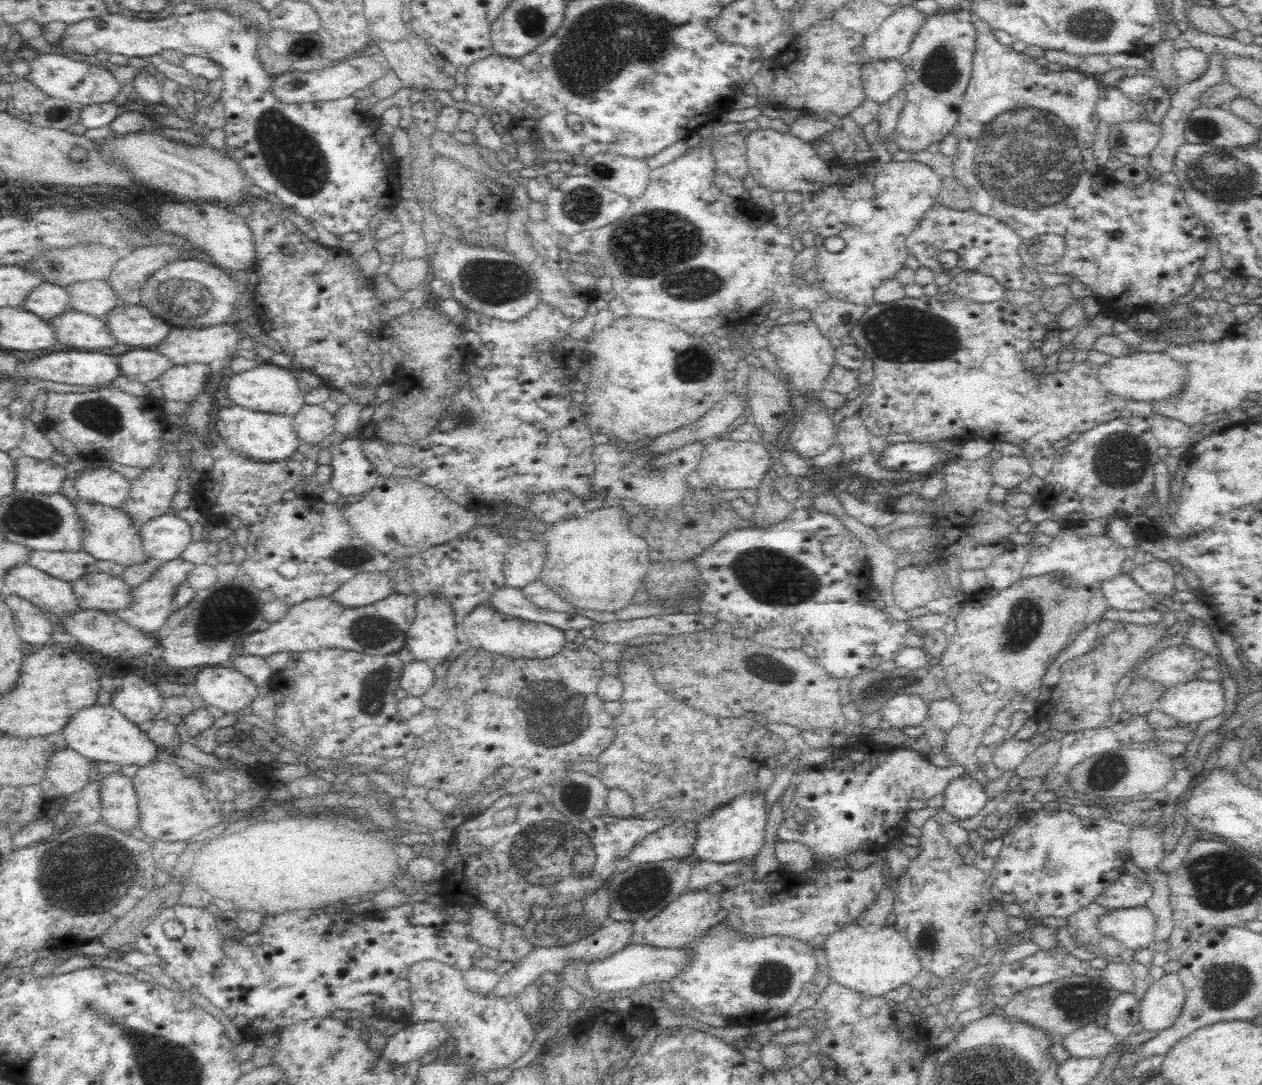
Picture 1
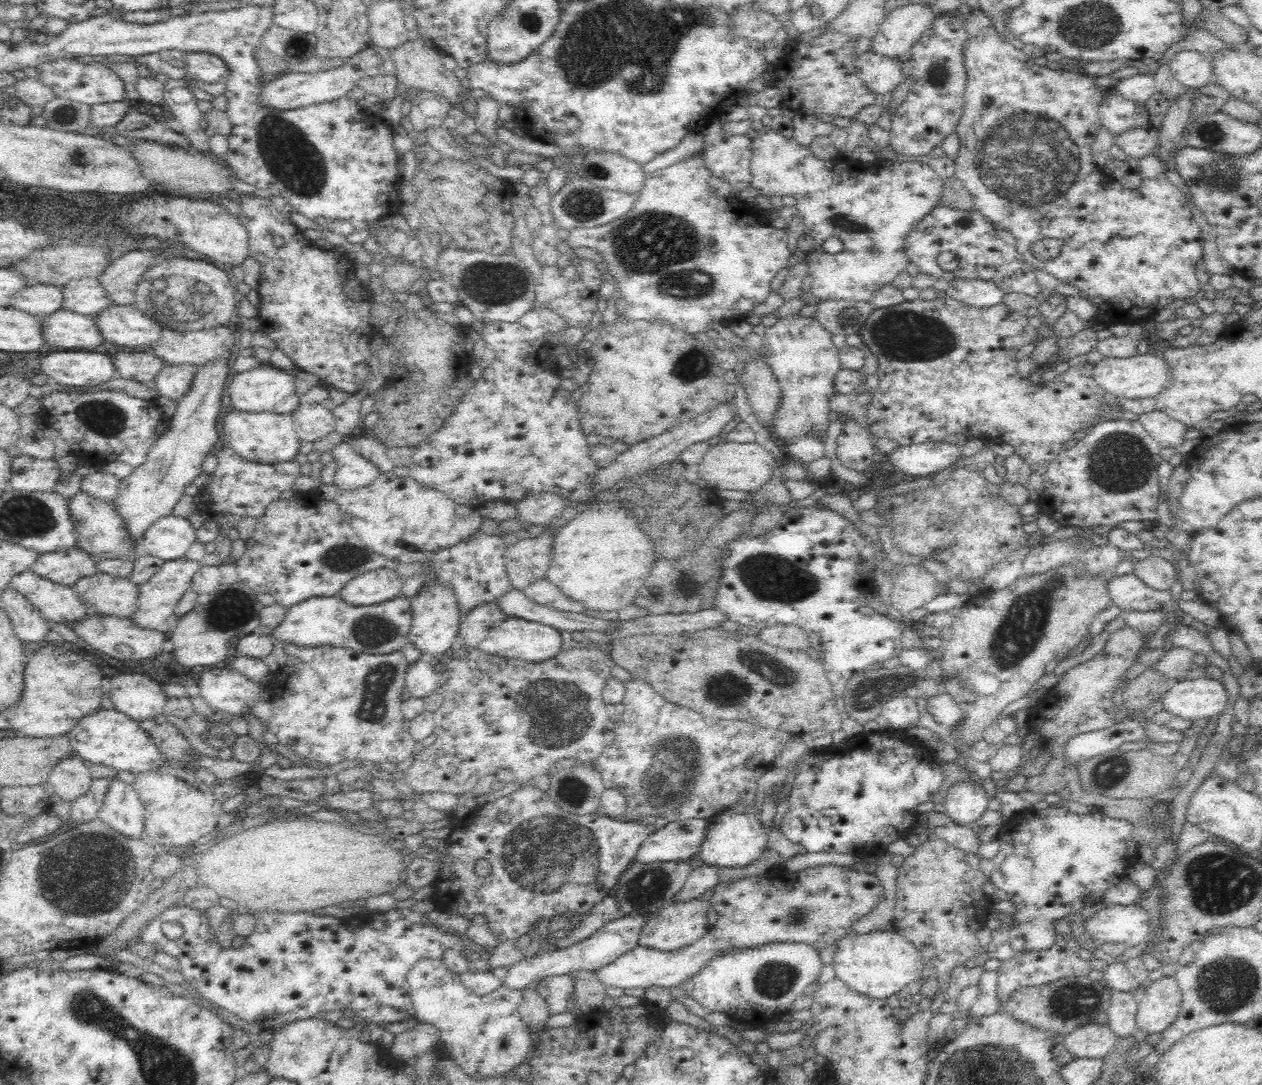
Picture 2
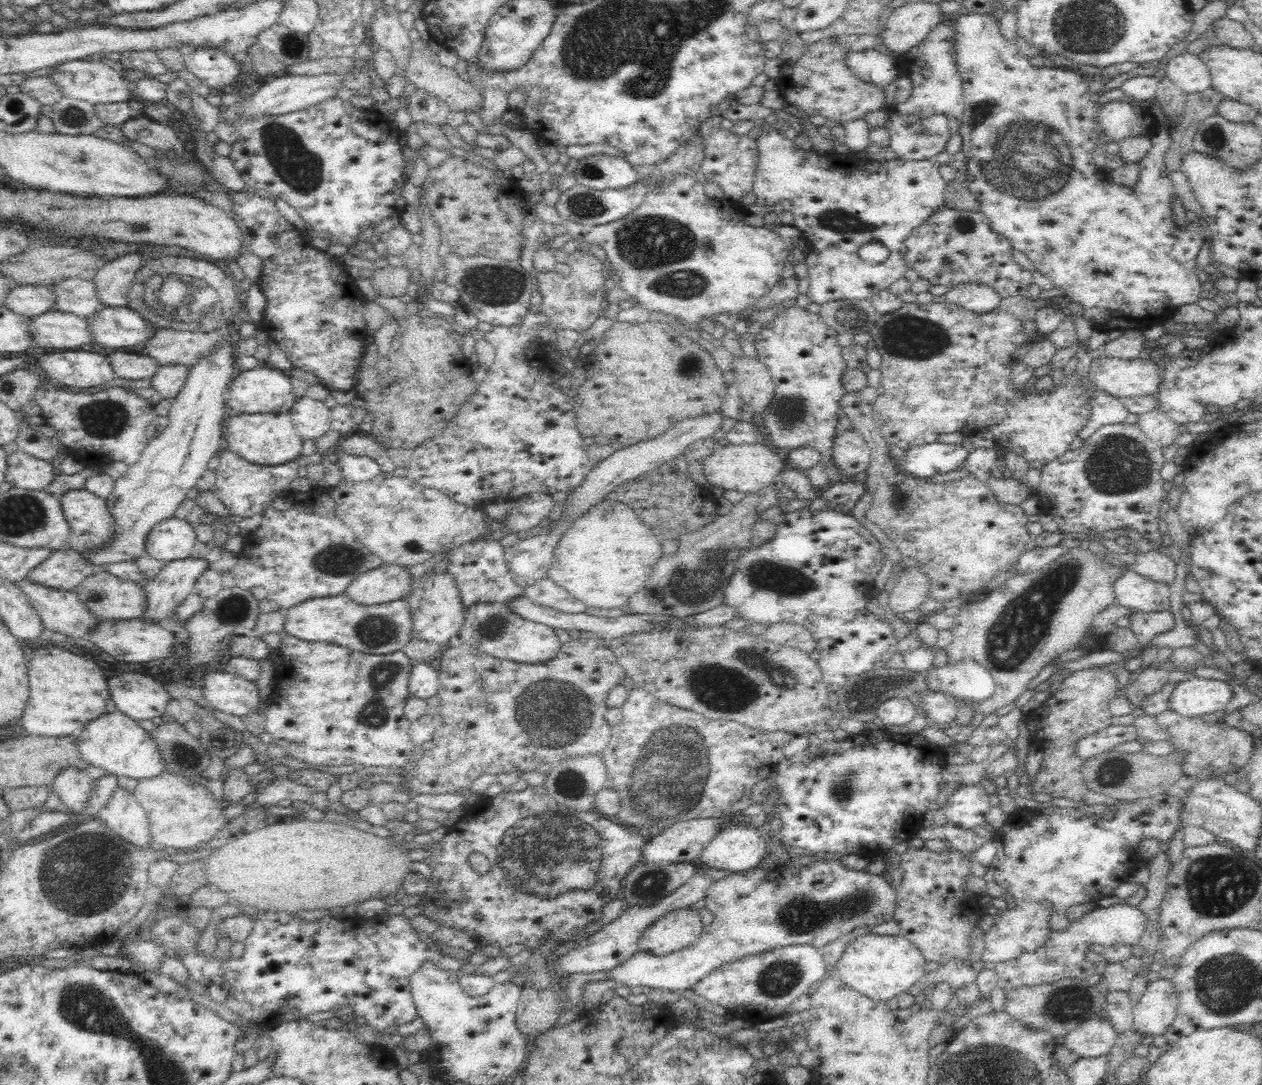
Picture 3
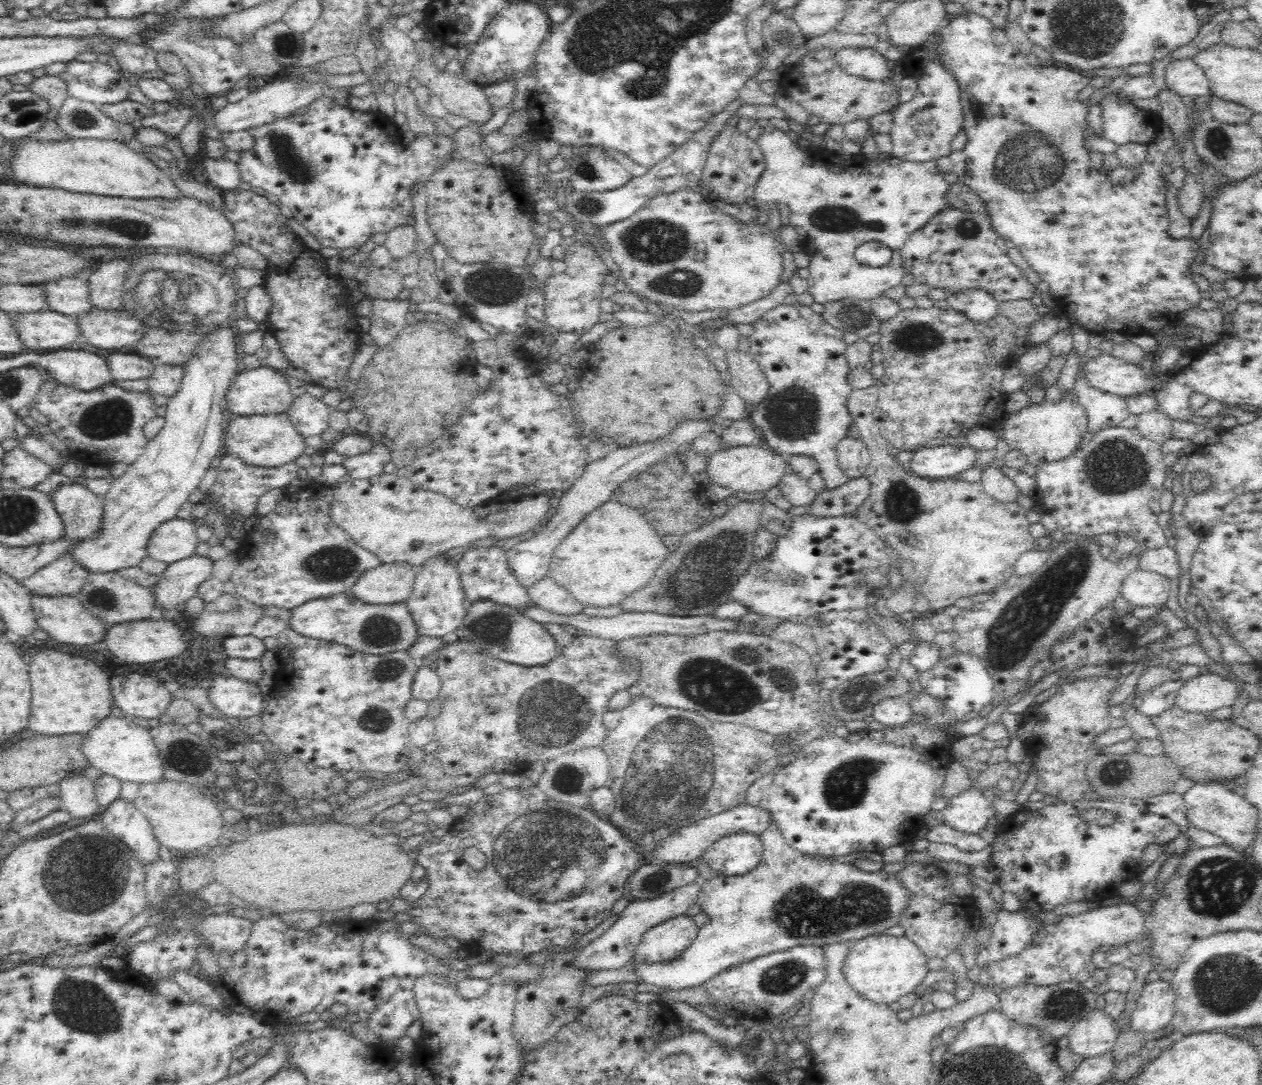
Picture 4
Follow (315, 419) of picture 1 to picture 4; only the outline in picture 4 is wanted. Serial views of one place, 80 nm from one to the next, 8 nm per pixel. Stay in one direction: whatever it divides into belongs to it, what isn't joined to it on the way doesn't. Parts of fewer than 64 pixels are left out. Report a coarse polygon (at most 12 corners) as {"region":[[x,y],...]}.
{"region":[[305,393],[293,398],[287,413],[308,438],[327,430],[331,409]]}

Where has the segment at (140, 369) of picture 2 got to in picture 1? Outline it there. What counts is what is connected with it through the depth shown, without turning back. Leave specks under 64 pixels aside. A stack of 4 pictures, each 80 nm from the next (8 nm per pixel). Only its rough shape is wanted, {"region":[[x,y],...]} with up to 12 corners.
{"region":[[122,348],[120,374],[146,384],[174,364],[153,348]]}

